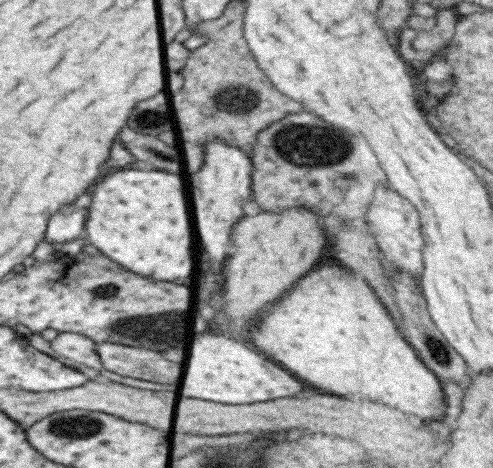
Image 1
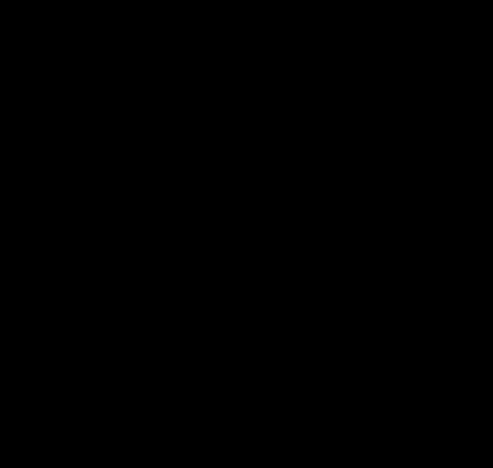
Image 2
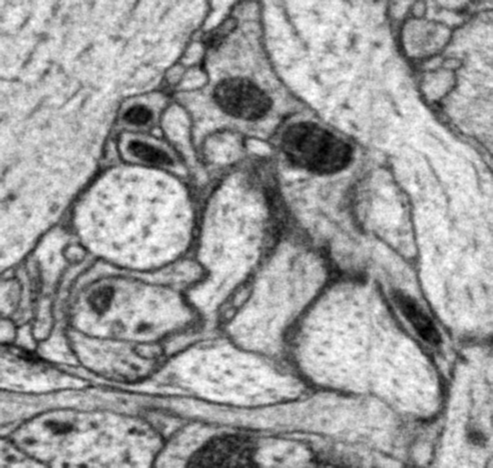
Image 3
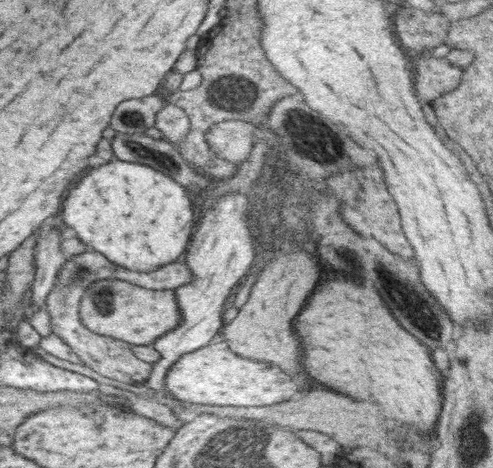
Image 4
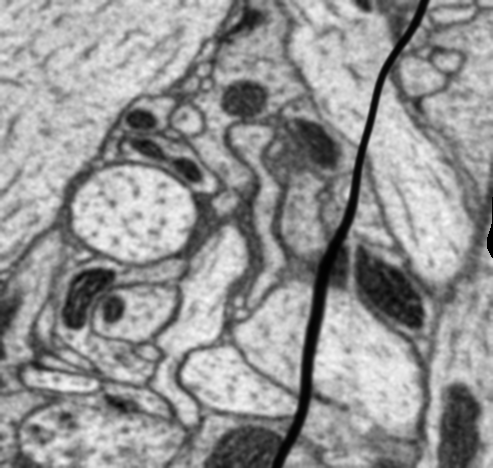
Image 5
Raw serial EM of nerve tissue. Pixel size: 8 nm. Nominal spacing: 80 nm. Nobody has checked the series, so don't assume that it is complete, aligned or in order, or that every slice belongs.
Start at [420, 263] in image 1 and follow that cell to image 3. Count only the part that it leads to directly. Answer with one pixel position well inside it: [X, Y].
[379, 203]

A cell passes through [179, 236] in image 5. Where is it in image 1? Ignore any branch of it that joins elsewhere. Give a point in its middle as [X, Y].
[159, 224]

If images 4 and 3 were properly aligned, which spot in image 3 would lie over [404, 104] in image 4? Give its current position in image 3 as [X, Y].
[407, 104]

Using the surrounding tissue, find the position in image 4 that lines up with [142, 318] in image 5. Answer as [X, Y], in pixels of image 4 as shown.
[135, 318]

